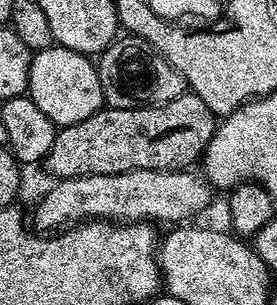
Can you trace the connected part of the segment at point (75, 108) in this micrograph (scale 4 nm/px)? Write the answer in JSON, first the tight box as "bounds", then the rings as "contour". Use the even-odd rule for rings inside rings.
{"bounds":[27,46,105,129],"contour":[[[60,46],[33,52],[27,95],[33,99],[35,106],[39,106],[39,110],[43,110],[43,114],[47,114],[47,118],[51,118],[51,122],[57,125],[58,129],[83,122],[85,118],[90,118],[101,110],[105,104],[96,63],[88,56]]]}

